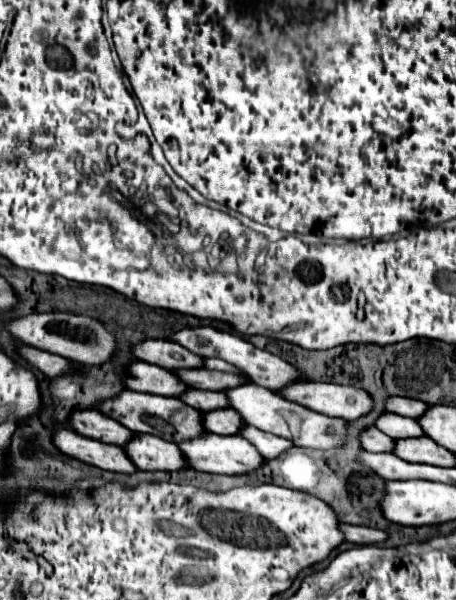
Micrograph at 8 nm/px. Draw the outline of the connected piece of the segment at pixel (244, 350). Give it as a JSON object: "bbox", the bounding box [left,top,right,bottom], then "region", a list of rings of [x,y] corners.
{"bbox":[168,326,298,390],"region":[[[186,326],[174,334],[168,336],[168,340],[176,342],[176,344],[182,344],[184,348],[188,348],[190,352],[196,352],[200,356],[216,356],[216,358],[222,358],[222,360],[228,360],[230,364],[242,368],[248,378],[254,382],[254,384],[260,384],[268,390],[276,390],[276,388],[282,388],[294,380],[298,380],[298,372],[292,364],[284,362],[282,358],[270,354],[268,350],[260,350],[256,348],[254,344],[242,340],[240,336],[236,334],[230,334],[230,332],[222,332],[222,330],[216,330],[214,326]]]}

